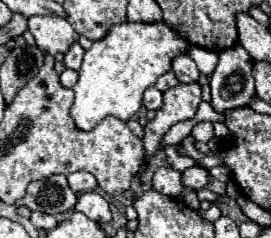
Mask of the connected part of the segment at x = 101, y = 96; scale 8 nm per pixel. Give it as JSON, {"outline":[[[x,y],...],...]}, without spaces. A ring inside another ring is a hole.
{"outline":[[[124,22],[112,26],[104,38],[96,40],[84,54],[80,78],[72,88],[76,98],[72,104],[72,118],[80,130],[92,130],[102,118],[116,116],[120,120],[132,118],[142,106],[142,94],[158,76],[172,68],[172,60],[190,52],[190,40],[174,26],[160,22]]]}

